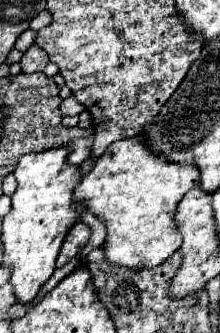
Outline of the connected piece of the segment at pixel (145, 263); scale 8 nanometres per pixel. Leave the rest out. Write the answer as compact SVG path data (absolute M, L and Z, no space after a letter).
M121 139L97 159L93 171L81 179L75 199L107 227L105 259L127 269L153 269L173 255L181 237L173 227L173 211L181 197L199 185L193 165L175 165L151 153L141 139Z

